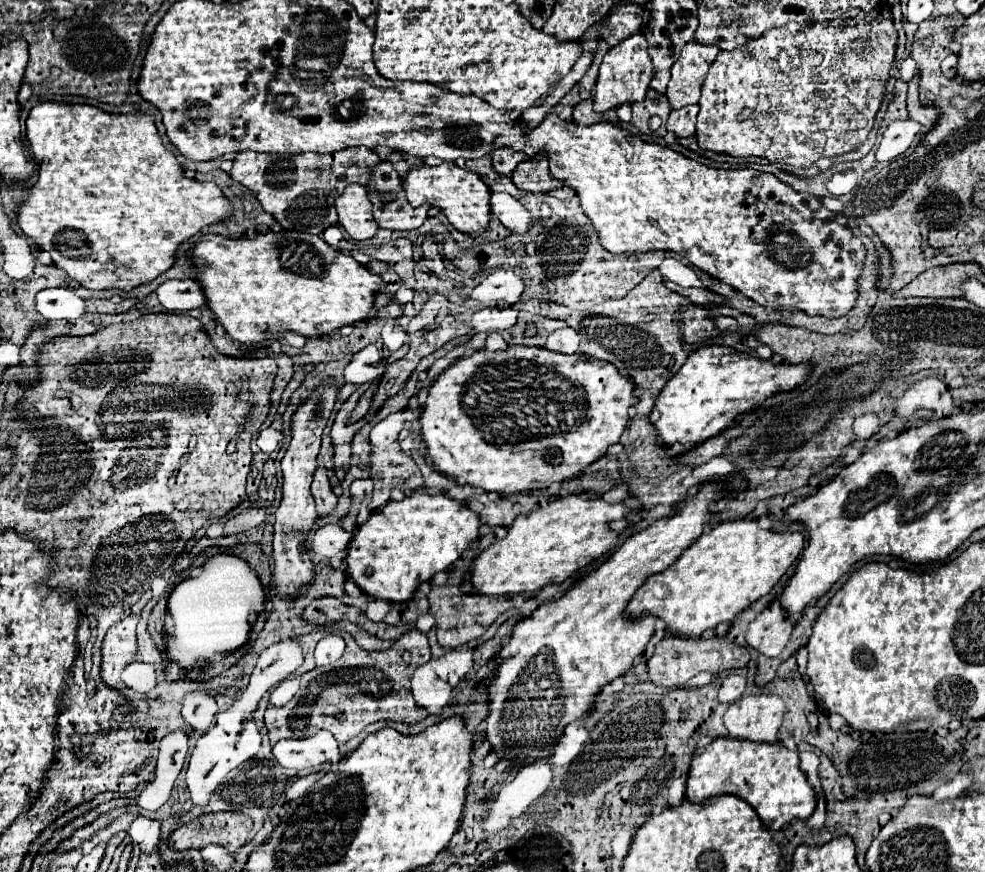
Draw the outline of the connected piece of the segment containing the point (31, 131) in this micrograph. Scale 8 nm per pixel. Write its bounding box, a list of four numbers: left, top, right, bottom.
[19,101,233,291]

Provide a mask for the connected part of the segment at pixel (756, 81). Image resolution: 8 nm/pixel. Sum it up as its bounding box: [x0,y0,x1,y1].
[697,5,897,167]

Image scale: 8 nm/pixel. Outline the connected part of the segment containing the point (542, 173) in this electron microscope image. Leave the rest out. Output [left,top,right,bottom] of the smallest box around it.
[511,153,561,193]

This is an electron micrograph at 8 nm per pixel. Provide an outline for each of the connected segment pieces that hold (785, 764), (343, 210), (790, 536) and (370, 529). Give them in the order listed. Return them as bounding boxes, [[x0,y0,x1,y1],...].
[[685,737,815,831],[335,185,379,241],[625,521,803,637],[347,491,479,603]]

